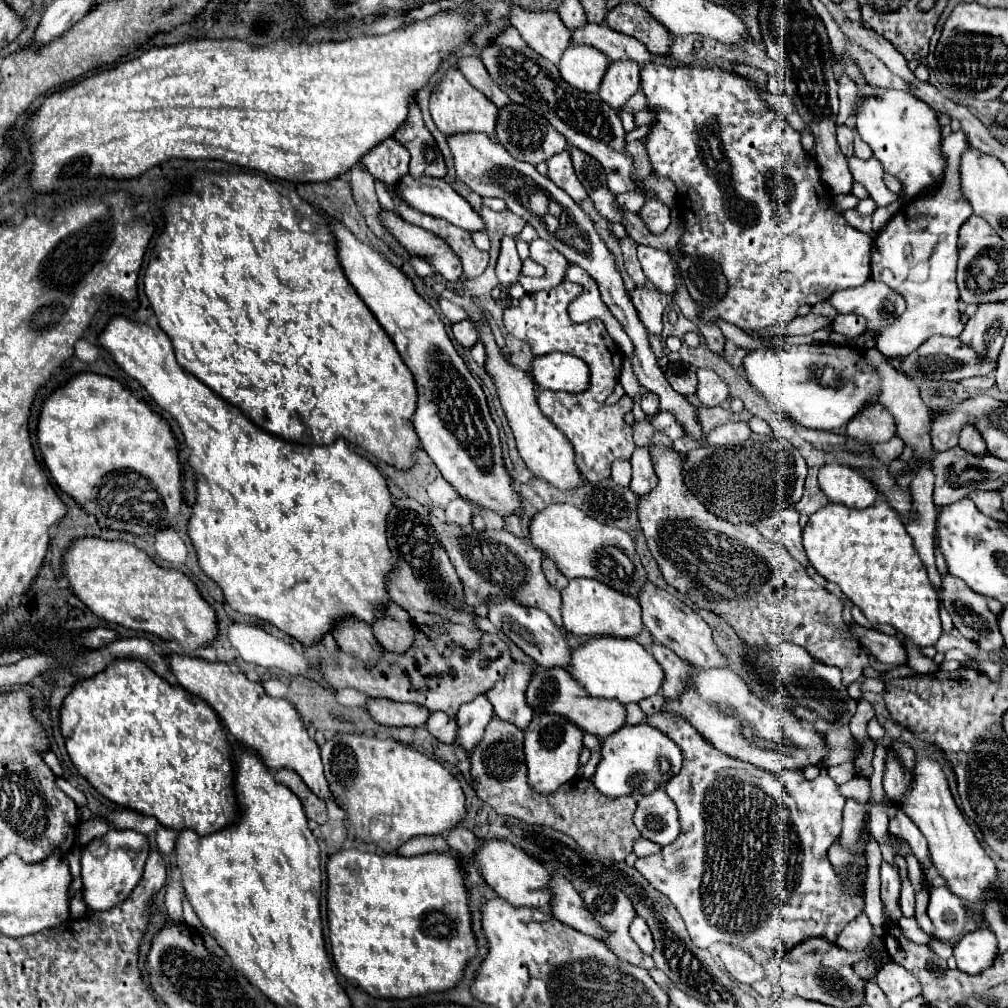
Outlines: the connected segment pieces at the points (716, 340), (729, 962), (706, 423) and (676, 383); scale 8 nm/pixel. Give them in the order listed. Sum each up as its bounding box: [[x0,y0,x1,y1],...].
[[694,318,724,354],[720,946,764,984],[698,406,752,434],[664,362,698,396]]

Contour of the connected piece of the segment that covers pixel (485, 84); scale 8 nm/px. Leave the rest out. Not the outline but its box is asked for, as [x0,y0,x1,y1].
[458,56,510,106]

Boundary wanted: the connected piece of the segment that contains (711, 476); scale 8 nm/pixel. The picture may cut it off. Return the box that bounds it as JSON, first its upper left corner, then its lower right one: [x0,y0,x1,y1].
[682,438,806,524]

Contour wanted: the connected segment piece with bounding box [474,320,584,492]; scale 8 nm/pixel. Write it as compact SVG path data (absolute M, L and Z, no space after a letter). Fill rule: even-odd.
M484 320L474 322L474 326L478 330L480 342L486 348L484 368L488 372L488 376L492 378L492 382L496 384L502 410L504 410L504 414L508 418L508 424L510 424L510 428L514 432L518 454L524 460L526 468L534 474L534 478L548 482L550 486L554 486L560 492L572 492L572 490L576 490L584 482L584 478L582 478L582 474L580 474L580 470L576 466L574 448L570 446L568 438L552 424L552 420L548 420L542 414L542 410L538 408L538 404L536 404L536 386L532 382L532 378L524 370L520 370L514 364L510 364L508 356L496 344L494 334L492 334L490 326Z

